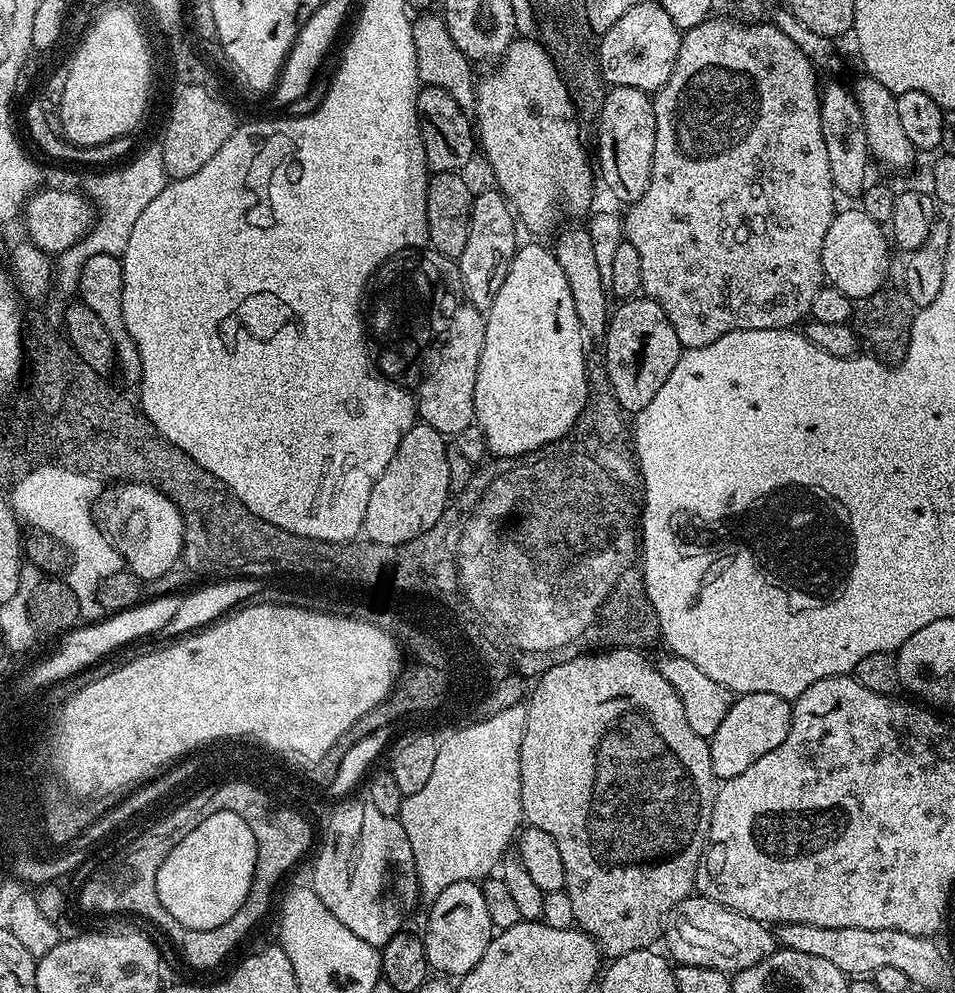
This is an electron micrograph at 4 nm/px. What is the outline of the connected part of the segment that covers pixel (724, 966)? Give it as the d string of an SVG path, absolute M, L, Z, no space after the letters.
M699 894L688 896L668 912L662 938L677 965L702 966L729 974L749 969L778 950L777 935L767 925Z

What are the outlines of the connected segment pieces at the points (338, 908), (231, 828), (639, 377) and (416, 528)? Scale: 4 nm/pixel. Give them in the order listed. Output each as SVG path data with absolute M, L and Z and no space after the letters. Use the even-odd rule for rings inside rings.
M364 798L352 800L349 804L344 803L345 802L337 803L335 807L331 809L336 819L332 820L332 827L329 828L324 854L311 869L313 872L310 887L318 894L318 898L322 898L322 902L326 902L326 910L330 910L330 914L334 914L334 918L338 918L338 922L342 922L342 926L346 926L352 933L358 934L358 938L362 938L362 942L370 942L375 948L381 949L386 942L390 942L390 938L394 938L394 934L398 934L405 927L404 919L411 914L412 907L418 904L414 850L410 850L410 838L406 838L406 830L400 825L397 817L387 816L386 814L381 814L379 810L374 810L374 806L368 803L367 799Z
M215 812L199 822L158 870L158 898L186 929L213 929L222 925L242 906L250 890L256 865L256 843L250 826L233 812Z
M647 298L625 299L621 308L611 313L604 343L604 368L606 383L612 388L614 398L625 413L635 414L650 408L654 396L668 384L670 373L678 366L682 351L678 334L670 326L666 310L658 302Z
M417 422L413 424L398 442L398 450L394 450L394 458L390 458L390 466L382 470L382 478L374 482L374 490L370 490L370 503L366 506L366 518L364 519L363 535L376 544L394 546L402 542L410 542L410 538L418 538L418 534L426 534L434 522L442 518L444 509L450 503L450 466L446 462L446 450L449 445L445 436L438 430L434 430L428 424Z

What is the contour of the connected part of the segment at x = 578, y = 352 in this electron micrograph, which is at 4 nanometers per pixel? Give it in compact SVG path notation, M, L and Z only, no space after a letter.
M528 244L517 247L516 256L510 262L510 270L506 274L506 282L498 290L492 300L490 310L484 321L486 326L486 342L482 342L482 358L478 362L478 378L474 382L474 410L476 418L474 423L481 428L485 436L487 451L493 457L521 456L539 448L555 445L572 427L577 427L578 421L584 413L588 401L590 387L590 372L584 369L584 340L585 333L578 322L578 310L574 310L574 298L570 298L570 282L566 282L566 274L562 274L562 266L558 266L558 258L551 247L543 248L540 244Z

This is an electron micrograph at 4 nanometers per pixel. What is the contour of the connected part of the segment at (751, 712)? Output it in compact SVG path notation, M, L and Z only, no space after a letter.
M746 692L737 695L726 718L722 718L722 726L718 726L708 740L710 762L717 781L723 782L742 774L742 770L754 766L762 754L770 754L774 746L782 746L786 734L790 734L791 721L792 704L786 698L778 698L778 694Z

